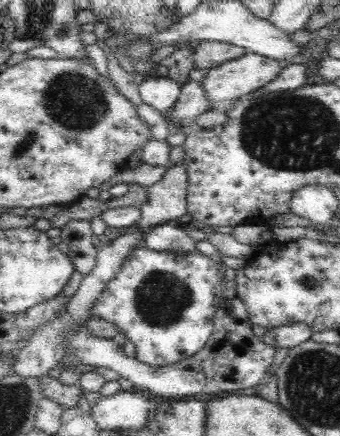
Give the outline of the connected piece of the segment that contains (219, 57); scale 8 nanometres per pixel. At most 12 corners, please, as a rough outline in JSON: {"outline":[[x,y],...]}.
{"outline":[[223,42],[194,49],[194,68],[210,70],[247,51]]}

